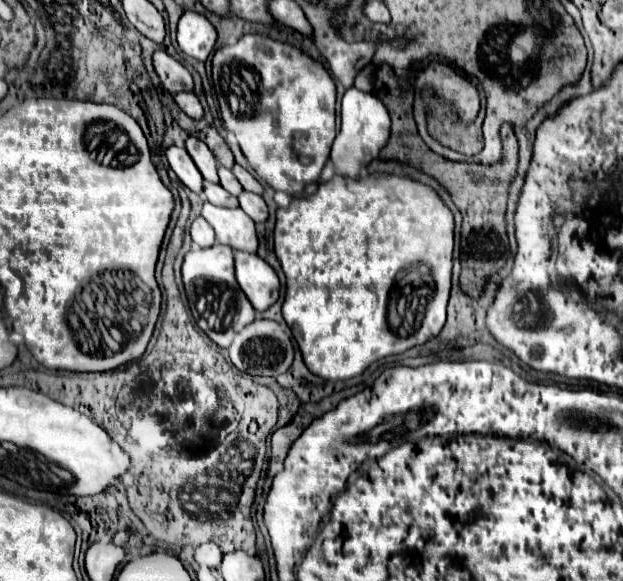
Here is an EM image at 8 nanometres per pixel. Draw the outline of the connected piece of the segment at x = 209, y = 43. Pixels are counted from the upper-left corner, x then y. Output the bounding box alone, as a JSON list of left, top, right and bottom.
[177,12,217,62]

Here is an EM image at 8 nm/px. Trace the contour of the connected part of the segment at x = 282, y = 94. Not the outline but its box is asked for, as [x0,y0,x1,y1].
[213,32,337,196]

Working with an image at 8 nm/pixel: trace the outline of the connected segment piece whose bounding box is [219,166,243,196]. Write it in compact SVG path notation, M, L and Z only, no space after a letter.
M219 166L219 178L221 178L221 186L233 194L233 196L239 196L243 192L243 186L239 184L239 180L233 176L231 170L227 170L225 166Z

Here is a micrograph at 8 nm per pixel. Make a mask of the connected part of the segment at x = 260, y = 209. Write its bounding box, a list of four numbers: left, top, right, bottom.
[239,192,269,222]

